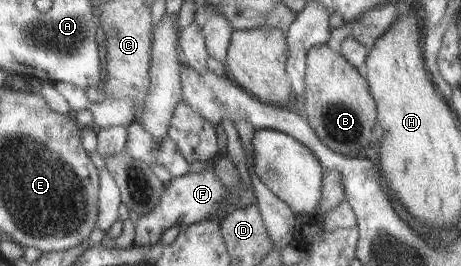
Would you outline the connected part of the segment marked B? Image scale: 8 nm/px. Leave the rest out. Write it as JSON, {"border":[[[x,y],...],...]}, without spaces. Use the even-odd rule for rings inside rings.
{"border":[[[328,44],[311,47],[305,59],[305,102],[297,105],[302,115],[307,118],[317,136],[335,152],[357,154],[365,144],[371,143],[369,136],[374,136],[373,126],[377,118],[377,105],[363,73],[351,66],[346,58]]]}

